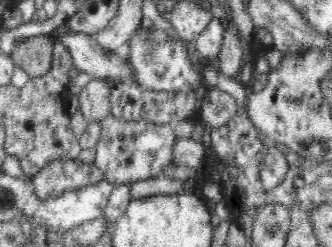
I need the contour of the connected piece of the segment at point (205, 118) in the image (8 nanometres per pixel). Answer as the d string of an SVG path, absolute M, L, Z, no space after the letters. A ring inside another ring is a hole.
M216 87L209 88L208 93L202 97L201 104L201 111L195 113L195 117L214 129L225 125L237 113L237 101Z

